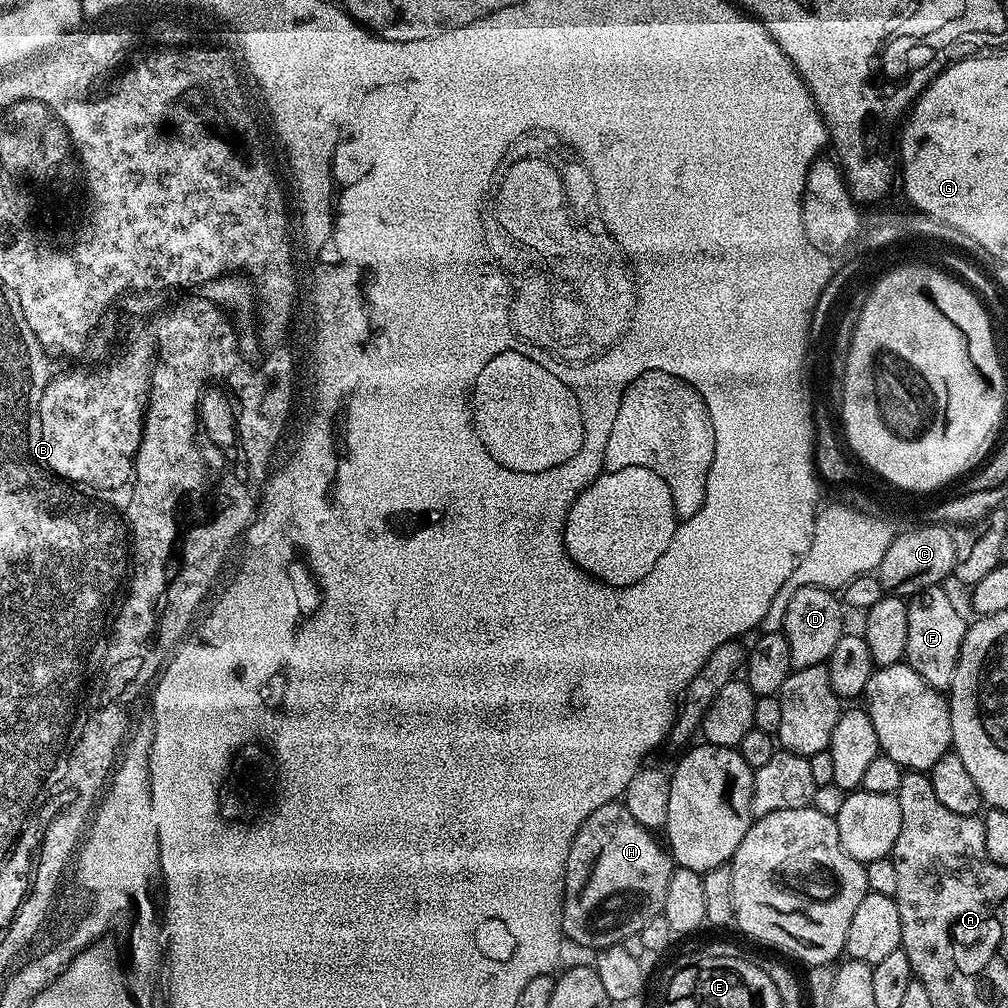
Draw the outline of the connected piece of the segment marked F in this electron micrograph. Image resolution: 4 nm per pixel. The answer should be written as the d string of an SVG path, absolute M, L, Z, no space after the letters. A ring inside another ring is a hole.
M942 586L925 588L907 601L906 650L904 660L926 680L930 687L951 689L954 670L958 666L958 654L962 650L962 638L968 624L949 591Z

